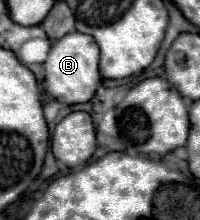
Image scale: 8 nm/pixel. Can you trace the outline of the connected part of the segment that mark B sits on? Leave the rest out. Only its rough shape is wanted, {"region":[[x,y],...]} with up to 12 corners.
{"region":[[78,31],[52,45],[46,93],[90,101],[102,77],[100,49]]}

